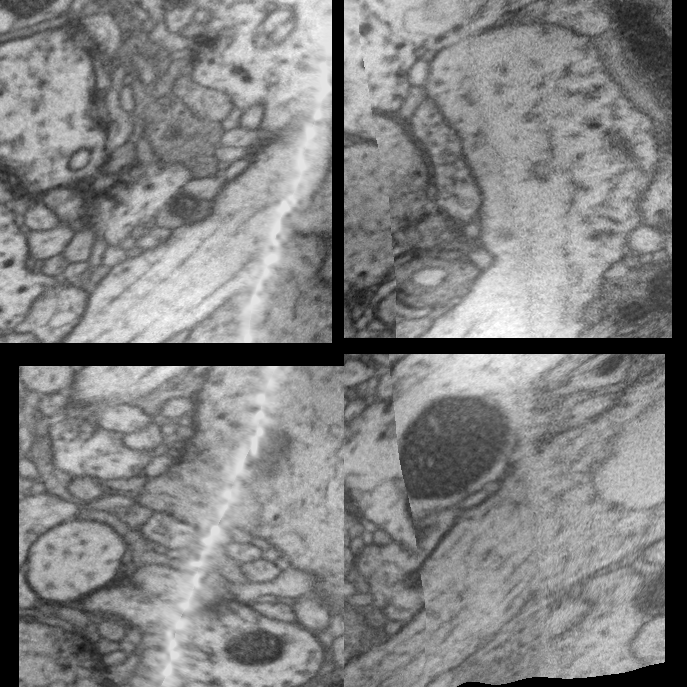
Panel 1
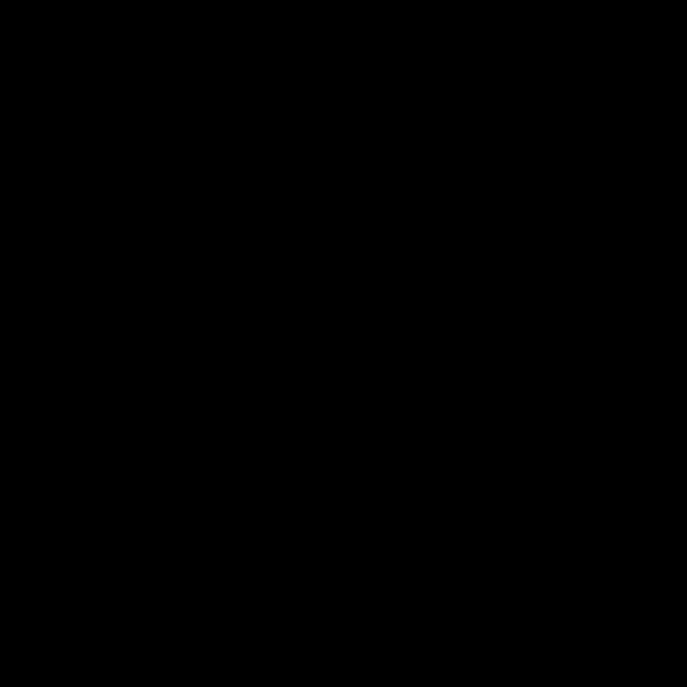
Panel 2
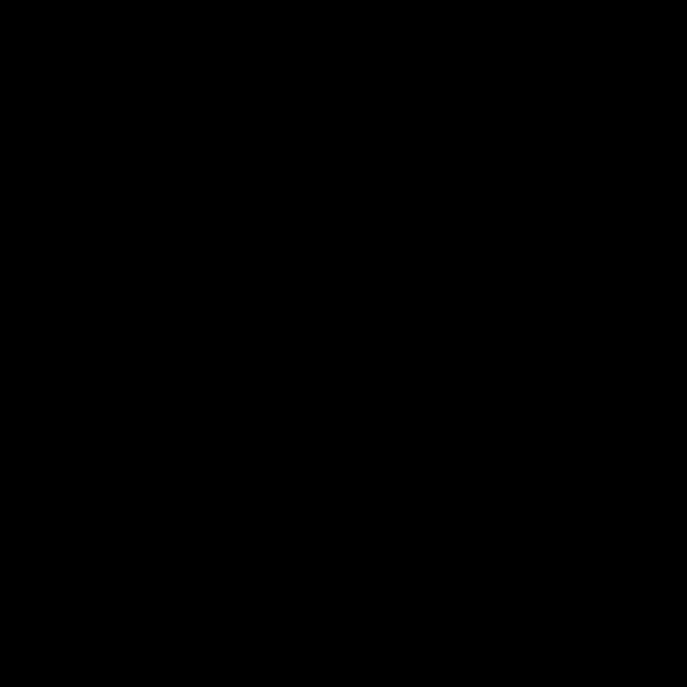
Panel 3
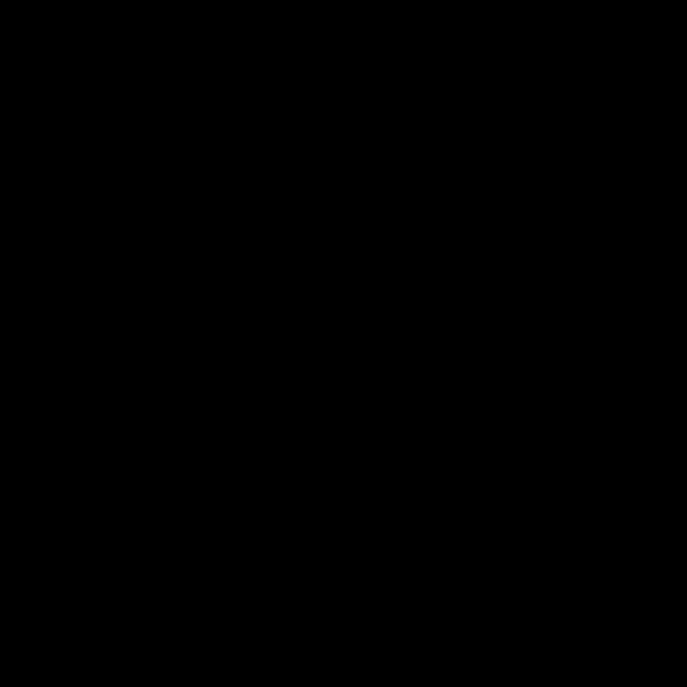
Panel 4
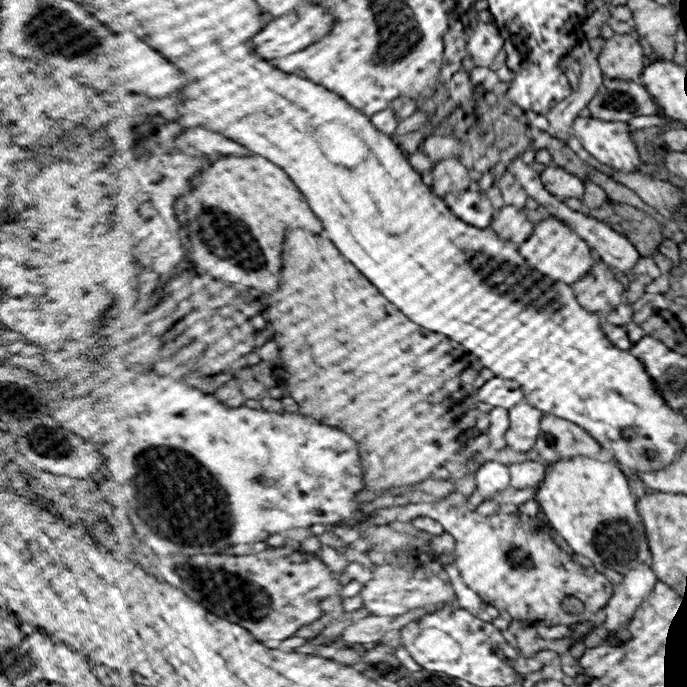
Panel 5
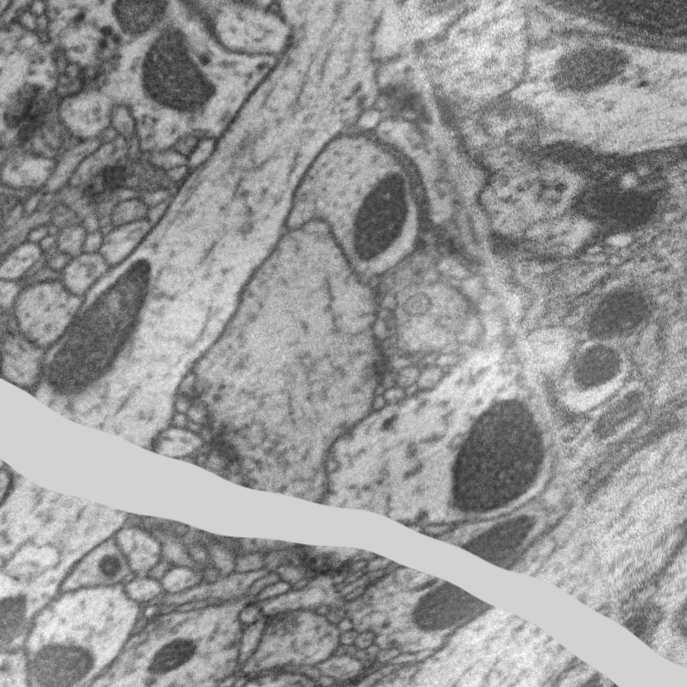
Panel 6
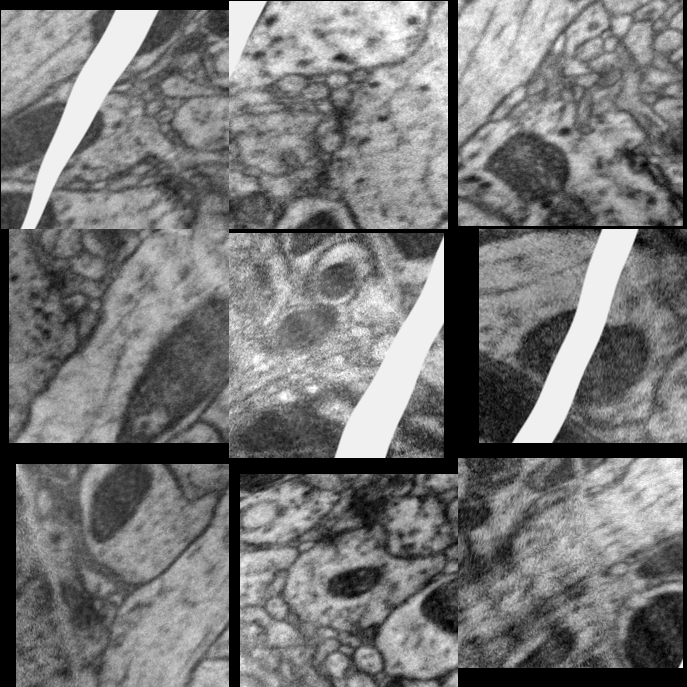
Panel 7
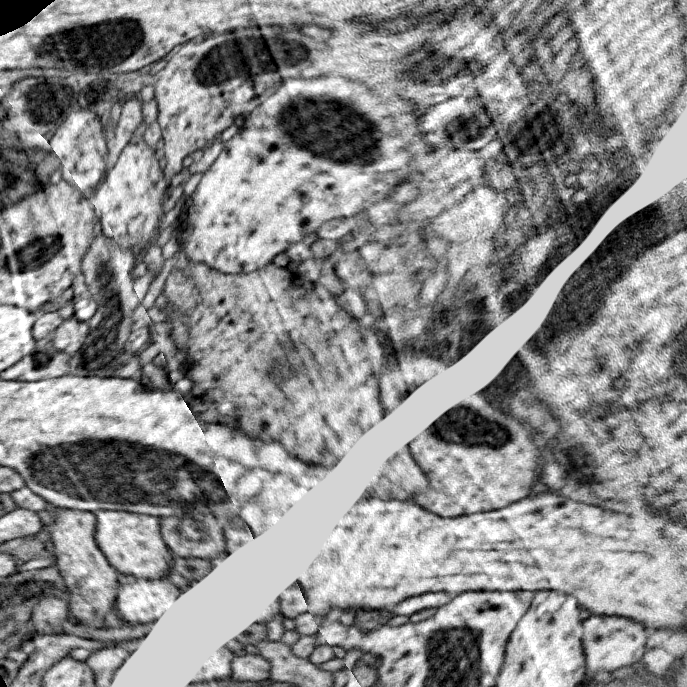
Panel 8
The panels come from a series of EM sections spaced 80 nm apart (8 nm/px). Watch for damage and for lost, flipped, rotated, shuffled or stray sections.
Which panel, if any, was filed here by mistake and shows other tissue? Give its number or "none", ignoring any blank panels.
none

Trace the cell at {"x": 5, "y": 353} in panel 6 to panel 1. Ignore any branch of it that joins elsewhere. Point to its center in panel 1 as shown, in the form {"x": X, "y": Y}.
{"x": 48, "y": 374}

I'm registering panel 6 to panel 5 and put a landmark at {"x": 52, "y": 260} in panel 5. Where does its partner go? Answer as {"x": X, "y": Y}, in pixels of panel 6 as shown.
{"x": 535, "y": 185}

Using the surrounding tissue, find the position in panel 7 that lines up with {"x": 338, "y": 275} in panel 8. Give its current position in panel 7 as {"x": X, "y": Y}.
{"x": 319, "y": 117}

